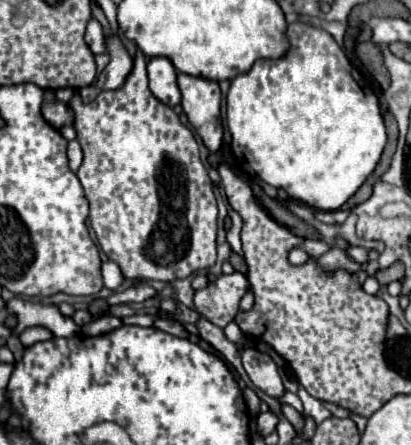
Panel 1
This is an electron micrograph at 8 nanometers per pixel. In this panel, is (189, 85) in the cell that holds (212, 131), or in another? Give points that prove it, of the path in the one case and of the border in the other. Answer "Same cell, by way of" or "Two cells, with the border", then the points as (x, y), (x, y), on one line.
Same cell, by way of (200, 108)

